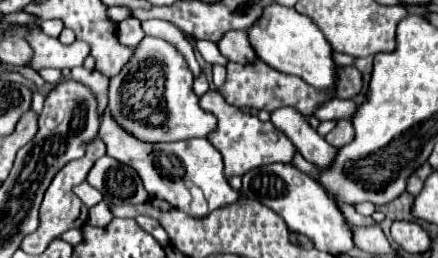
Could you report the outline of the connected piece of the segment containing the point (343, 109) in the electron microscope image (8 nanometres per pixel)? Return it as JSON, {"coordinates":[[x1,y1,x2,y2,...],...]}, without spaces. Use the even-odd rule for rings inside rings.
{"coordinates":[[331,99,327,103,323,103,315,117,319,117,319,121,339,121,339,119,351,119,351,115,355,115,357,105,351,99]]}

